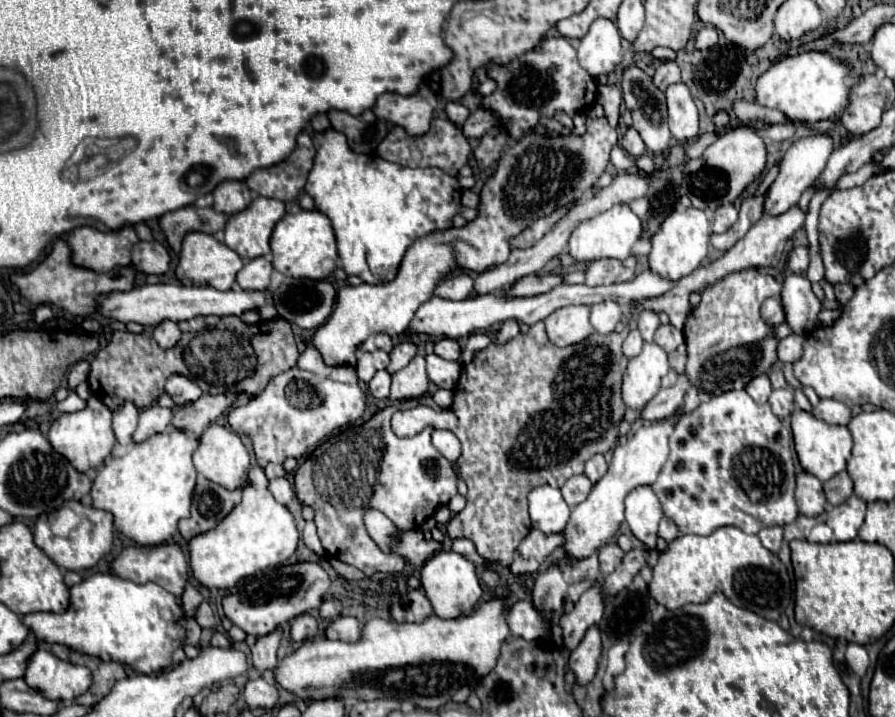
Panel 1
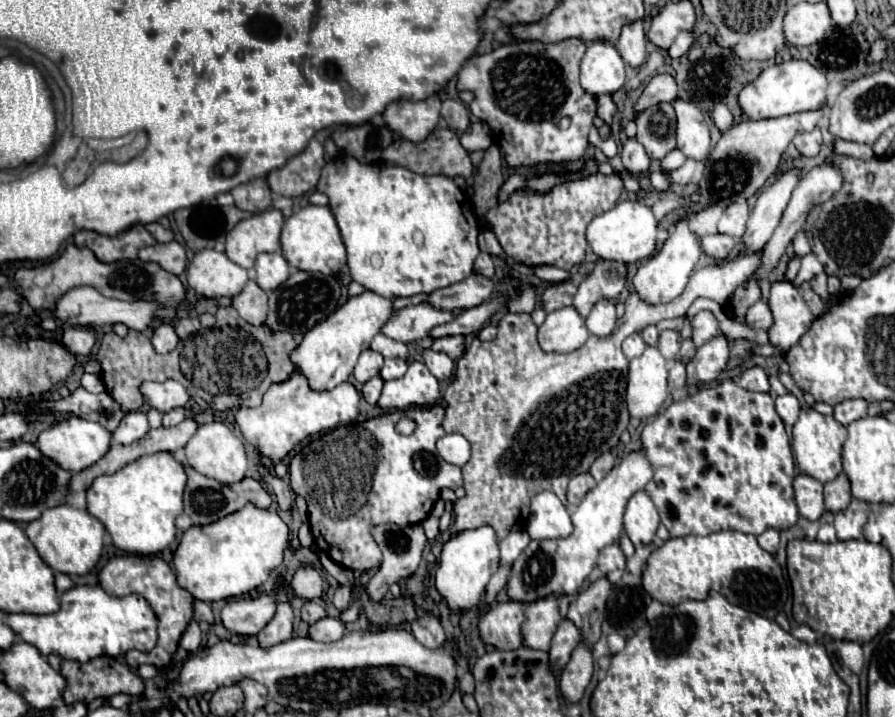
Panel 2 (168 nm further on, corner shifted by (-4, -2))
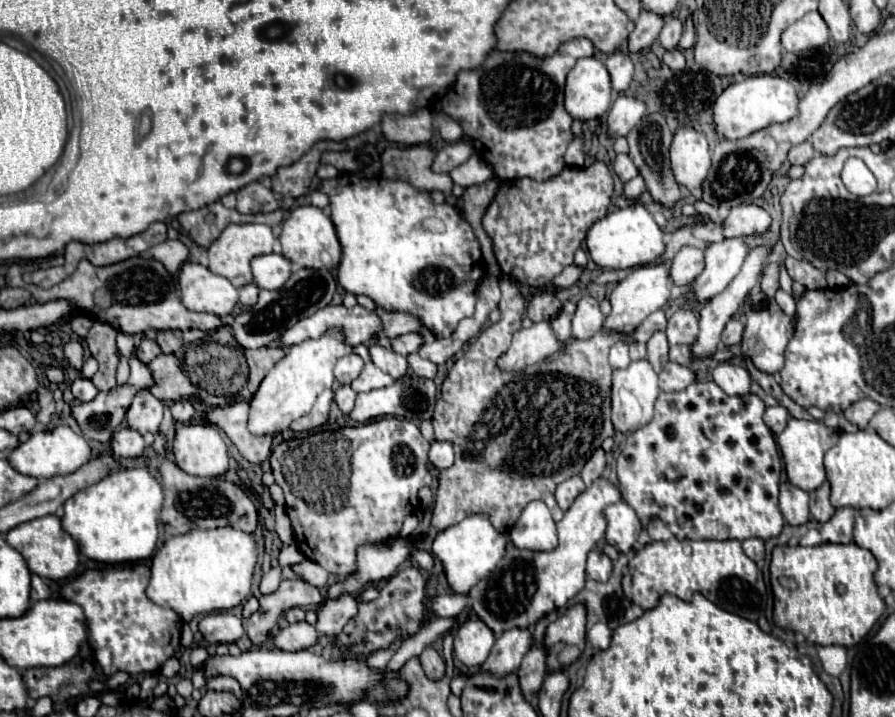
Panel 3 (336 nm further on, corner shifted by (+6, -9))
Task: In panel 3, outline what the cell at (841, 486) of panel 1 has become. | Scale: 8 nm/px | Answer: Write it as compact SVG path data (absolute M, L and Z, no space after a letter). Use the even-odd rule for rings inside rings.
M824 481L818 489L814 489L812 493L810 493L810 515L812 515L812 519L816 521L816 523L826 523L832 515L834 515L834 507L830 505L830 499L828 499L828 495L830 495L830 483L828 481Z

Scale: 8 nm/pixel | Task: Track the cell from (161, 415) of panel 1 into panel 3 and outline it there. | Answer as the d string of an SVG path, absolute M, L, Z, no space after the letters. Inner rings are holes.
M182 399L182 401L172 403L170 409L172 409L172 419L174 419L176 423L186 423L186 421L190 421L192 415L194 415L194 403L188 401L188 399Z

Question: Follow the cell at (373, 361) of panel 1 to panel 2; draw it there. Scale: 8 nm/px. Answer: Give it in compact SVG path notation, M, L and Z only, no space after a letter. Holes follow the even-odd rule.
M364 350L364 354L360 354L358 364L356 364L356 368L354 368L354 378L356 378L360 384L364 384L364 382L368 382L370 378L374 378L374 376L382 370L382 366L384 366L382 354L378 354L378 352L374 352L374 350Z

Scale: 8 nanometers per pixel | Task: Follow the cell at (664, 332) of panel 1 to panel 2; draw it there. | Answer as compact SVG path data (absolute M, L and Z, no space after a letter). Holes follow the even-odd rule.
M664 330L664 332L660 334L658 348L660 348L660 352L662 352L662 356L664 356L666 360L674 360L674 358L676 358L676 354L678 354L678 350L680 350L680 344L682 344L682 338L680 338L680 334L674 332L674 330Z

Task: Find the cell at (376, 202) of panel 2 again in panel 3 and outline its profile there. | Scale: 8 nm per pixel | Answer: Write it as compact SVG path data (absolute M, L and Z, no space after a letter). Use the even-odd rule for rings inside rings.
M338 175L336 179L328 179L328 181L322 181L320 185L320 191L326 191L326 195L330 197L330 217L334 221L334 227L336 227L336 233L338 233L338 239L342 241L342 261L340 261L340 267L338 267L338 283L348 291L348 293L354 293L354 295L366 295L370 297L378 307L386 309L386 311L402 311L402 313L410 313L414 317L420 319L420 323L424 327L428 327L434 337L450 337L456 329L456 325L464 319L464 317L470 317L474 313L474 303L476 303L476 289L478 285L482 283L482 277L486 273L486 267L482 263L482 255L480 255L480 245L468 225L468 221L458 213L456 207L448 205L448 203L442 203L442 205L436 205L432 203L430 195L426 191L418 191L414 187L410 187L408 183L404 181L390 181L390 179L362 179L362 177L354 177L354 175Z

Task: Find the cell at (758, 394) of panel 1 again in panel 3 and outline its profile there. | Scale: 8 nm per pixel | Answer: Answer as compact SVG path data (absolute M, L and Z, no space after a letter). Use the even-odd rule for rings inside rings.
M718 363L718 367L712 371L714 383L724 389L730 395L742 395L750 393L750 375L744 367L734 363Z

